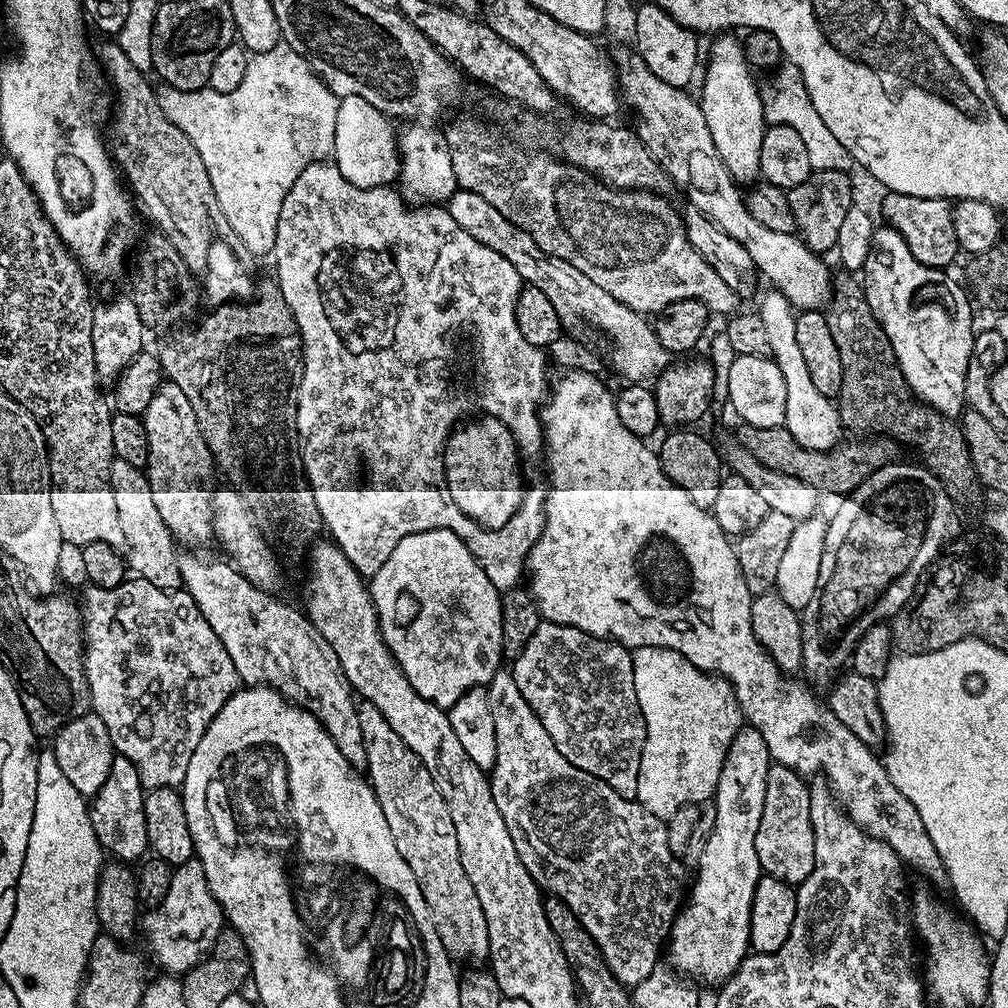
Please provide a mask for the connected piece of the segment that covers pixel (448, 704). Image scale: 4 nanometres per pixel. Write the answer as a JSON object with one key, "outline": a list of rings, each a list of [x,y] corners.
{"outline":[[[435,528],[434,530],[426,530],[425,532],[410,534],[406,538],[402,538],[402,542],[398,542],[398,546],[394,546],[394,550],[390,550],[390,558],[386,558],[386,562],[382,562],[382,570],[378,570],[370,578],[370,591],[372,604],[376,608],[376,617],[380,620],[382,638],[386,642],[390,654],[406,674],[410,686],[414,686],[414,690],[418,690],[418,694],[422,694],[422,698],[426,698],[438,705],[439,708],[447,710],[454,706],[454,702],[458,702],[458,698],[462,698],[462,694],[466,694],[472,688],[487,686],[494,678],[494,674],[501,671],[502,664],[500,664],[500,660],[502,661],[504,656],[504,647],[502,646],[502,606],[500,605],[502,592],[501,589],[494,586],[494,582],[490,582],[483,564],[476,559],[474,553],[462,542],[462,538],[458,538],[458,534],[454,534],[448,528]]]}

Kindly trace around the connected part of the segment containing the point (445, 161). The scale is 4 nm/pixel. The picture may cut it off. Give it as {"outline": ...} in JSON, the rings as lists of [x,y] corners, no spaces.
{"outline":[[[412,122],[408,129],[398,136],[400,146],[400,175],[398,177],[398,191],[409,205],[412,206],[440,206],[457,192],[454,178],[454,162],[450,162],[448,137],[436,126],[429,126],[424,122]]]}

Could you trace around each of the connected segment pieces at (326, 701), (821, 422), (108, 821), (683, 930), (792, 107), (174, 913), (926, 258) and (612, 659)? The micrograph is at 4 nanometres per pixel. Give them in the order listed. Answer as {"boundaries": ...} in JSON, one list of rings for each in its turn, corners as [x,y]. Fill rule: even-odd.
{"boundaries":[[[[186,554],[180,556],[180,578],[183,587],[194,598],[194,602],[198,606],[198,610],[202,614],[202,618],[206,618],[206,622],[210,622],[210,626],[218,635],[219,641],[222,642],[222,646],[226,648],[226,652],[230,655],[230,660],[234,663],[235,670],[238,671],[240,680],[247,687],[268,687],[273,688],[281,695],[289,695],[291,684],[294,687],[300,688],[304,684],[304,700],[302,700],[302,706],[307,709],[308,712],[318,718],[318,722],[326,731],[330,734],[330,738],[334,738],[334,742],[338,746],[338,750],[342,750],[342,754],[346,757],[346,762],[350,762],[354,768],[361,770],[367,769],[368,762],[366,760],[366,746],[362,740],[362,726],[358,726],[358,704],[354,699],[354,693],[351,686],[348,684],[346,674],[342,670],[342,662],[338,662],[338,654],[334,654],[334,650],[330,650],[330,642],[326,642],[326,638],[322,638],[322,634],[318,634],[318,630],[313,623],[309,622],[307,615],[300,609],[296,610],[294,607],[278,600],[278,596],[273,593],[269,593],[261,590],[243,576],[240,572],[236,571],[235,567],[227,559],[221,558],[221,560],[207,560],[204,556],[186,556]]],[[[770,290],[764,296],[764,301],[758,307],[758,314],[766,325],[766,335],[770,337],[770,356],[782,372],[786,384],[786,412],[783,427],[794,434],[794,438],[802,446],[819,452],[829,452],[831,448],[841,443],[842,427],[837,405],[829,397],[818,394],[814,381],[810,379],[810,373],[806,361],[802,359],[802,353],[798,341],[794,335],[797,313],[790,301],[779,290]]],[[[113,755],[110,774],[106,782],[102,782],[102,790],[91,797],[88,813],[90,824],[94,826],[94,834],[100,840],[99,847],[105,853],[112,852],[117,861],[140,862],[149,851],[148,835],[146,834],[146,814],[144,813],[145,786],[138,778],[138,770],[125,756]]],[[[751,726],[741,727],[730,742],[730,750],[724,759],[722,774],[714,785],[714,803],[716,806],[716,821],[714,830],[706,842],[706,850],[702,854],[698,867],[695,869],[696,881],[691,881],[686,903],[676,914],[670,933],[670,948],[672,944],[672,960],[675,971],[691,978],[693,981],[705,980],[708,984],[719,985],[736,973],[736,968],[744,961],[750,952],[750,914],[754,902],[756,883],[762,875],[758,854],[756,853],[756,835],[758,822],[762,822],[762,806],[766,802],[766,774],[770,757],[768,747]]],[[[785,63],[776,74],[768,92],[766,88],[763,93],[765,121],[769,125],[790,126],[790,130],[798,130],[802,142],[806,142],[806,151],[810,154],[810,166],[815,171],[838,170],[851,173],[854,168],[852,156],[846,145],[838,142],[834,134],[830,134],[830,126],[826,126],[822,118],[818,118],[818,110],[814,110],[814,102],[810,100],[810,94],[804,85],[800,69],[794,64]]],[[[195,858],[187,860],[185,864],[175,865],[170,891],[163,902],[147,915],[142,920],[142,932],[144,928],[153,958],[168,974],[183,974],[196,967],[212,951],[216,939],[226,928],[224,910],[206,882],[200,861]]],[[[888,192],[885,200],[881,202],[880,208],[884,211],[887,227],[898,230],[902,238],[906,238],[906,246],[910,246],[910,254],[918,258],[931,268],[941,270],[947,269],[947,264],[952,264],[956,260],[956,255],[961,255],[962,249],[958,242],[958,234],[954,232],[954,218],[952,217],[953,205],[943,198],[922,198],[914,194],[898,194],[897,192]]],[[[541,622],[526,650],[511,661],[518,690],[575,768],[606,782],[619,796],[635,797],[646,722],[634,690],[632,652],[623,644],[591,636],[574,626]],[[608,659],[608,668],[600,668]]]]}

